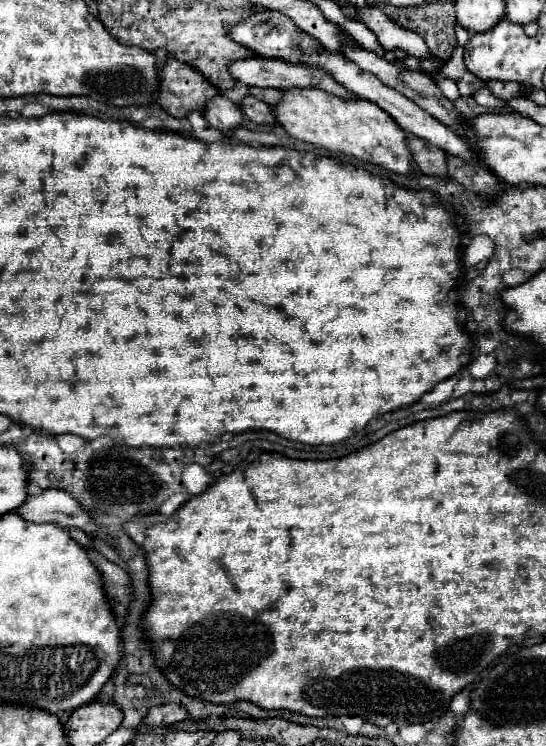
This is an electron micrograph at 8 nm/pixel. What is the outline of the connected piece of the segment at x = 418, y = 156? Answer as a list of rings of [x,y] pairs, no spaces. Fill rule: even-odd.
[[[408,134],[406,144],[412,152],[414,164],[418,166],[420,172],[430,174],[430,176],[446,176],[446,154],[444,150],[432,146],[430,142],[424,142],[422,138]]]

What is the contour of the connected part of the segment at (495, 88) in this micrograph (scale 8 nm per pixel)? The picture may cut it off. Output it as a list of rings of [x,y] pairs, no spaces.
[[[484,82],[486,88],[490,88],[494,92],[496,98],[500,100],[508,100],[508,98],[514,98],[514,96],[520,96],[522,94],[522,86],[516,84],[516,82]]]

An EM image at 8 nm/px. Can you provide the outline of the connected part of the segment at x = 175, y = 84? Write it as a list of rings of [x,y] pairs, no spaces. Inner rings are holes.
[[[168,58],[160,72],[160,92],[156,100],[174,118],[184,118],[192,110],[202,110],[204,102],[216,94],[218,90],[202,74],[196,74],[192,66]]]

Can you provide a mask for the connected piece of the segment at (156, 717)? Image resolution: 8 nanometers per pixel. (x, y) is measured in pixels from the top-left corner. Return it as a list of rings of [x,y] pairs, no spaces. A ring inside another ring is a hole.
[[[160,704],[160,706],[154,706],[150,712],[148,712],[148,718],[144,720],[146,724],[154,724],[154,726],[172,726],[176,722],[182,722],[186,720],[188,716],[188,710],[180,704]]]

